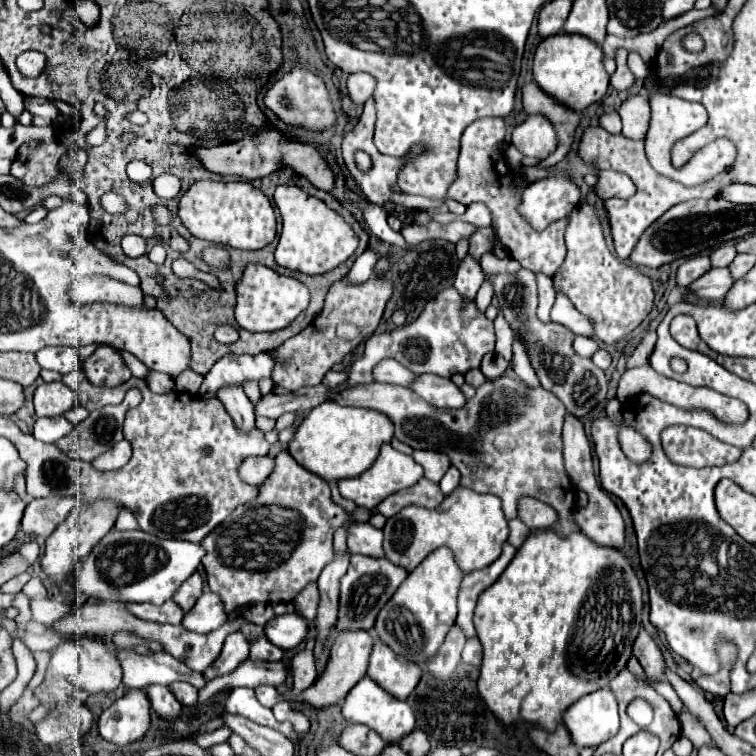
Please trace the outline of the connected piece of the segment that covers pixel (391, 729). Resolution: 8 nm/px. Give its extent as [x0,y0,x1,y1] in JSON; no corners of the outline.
[342,677,416,743]

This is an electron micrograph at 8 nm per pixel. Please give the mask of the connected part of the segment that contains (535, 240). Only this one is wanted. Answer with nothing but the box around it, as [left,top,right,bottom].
[448,119,566,275]

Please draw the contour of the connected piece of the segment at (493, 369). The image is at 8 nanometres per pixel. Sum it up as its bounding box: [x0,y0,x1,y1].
[480,351,510,379]

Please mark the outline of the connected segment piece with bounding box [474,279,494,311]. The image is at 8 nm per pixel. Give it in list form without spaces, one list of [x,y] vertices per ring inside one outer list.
[[[484,279],[482,287],[478,289],[478,295],[476,295],[476,299],[474,299],[480,311],[486,311],[486,307],[488,307],[488,305],[490,305],[490,301],[492,301],[492,295],[494,295],[494,289],[492,289],[492,283]]]

